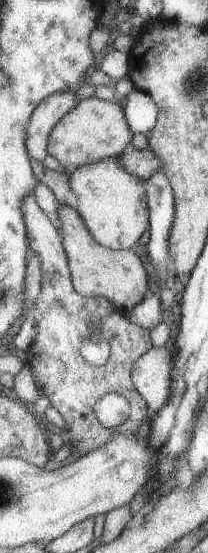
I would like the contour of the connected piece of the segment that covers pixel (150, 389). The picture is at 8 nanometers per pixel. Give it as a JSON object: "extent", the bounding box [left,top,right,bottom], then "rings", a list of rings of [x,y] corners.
{"extent":[132,345,178,412],"rings":[[[175,345],[153,348],[136,361],[132,378],[149,407],[158,412],[171,397],[174,361],[178,354]]]}

